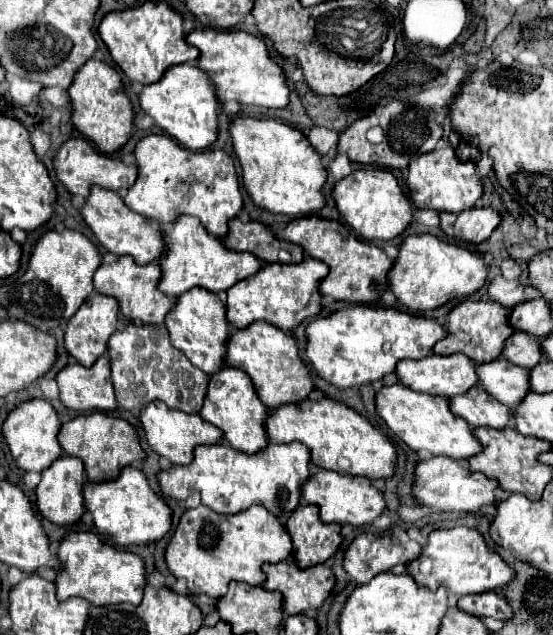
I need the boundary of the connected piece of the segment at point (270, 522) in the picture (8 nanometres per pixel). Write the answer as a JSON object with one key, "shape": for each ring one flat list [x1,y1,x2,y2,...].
{"shape":[[201,504,193,510,187,510,181,516,181,522,175,530,175,536,173,536,171,544,167,546,165,560,167,560,171,574,175,578,187,582,187,588,191,594,207,594,207,596,219,600,219,596,227,594,227,586,231,580,247,582,251,586,261,586,265,580,261,566,265,562,275,564,275,562,287,560,291,554,293,554,291,536,287,534,285,524,279,518,275,518,269,510,255,506,255,508,249,508,245,512,237,512,237,514,217,514,211,508]]}

